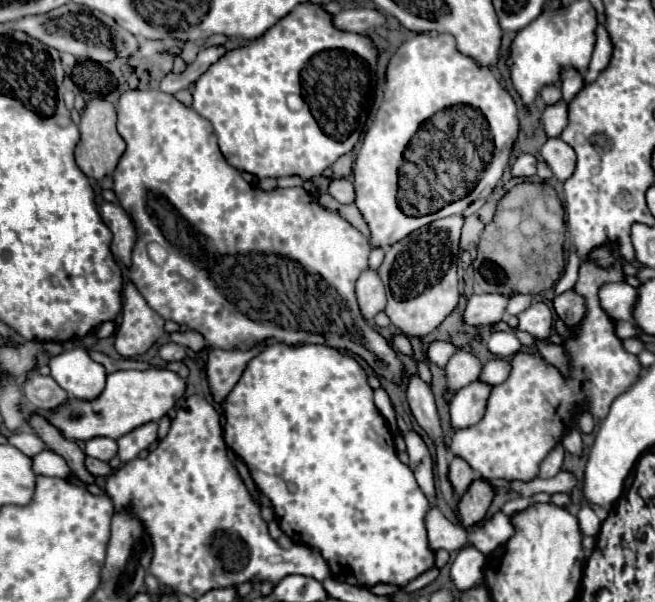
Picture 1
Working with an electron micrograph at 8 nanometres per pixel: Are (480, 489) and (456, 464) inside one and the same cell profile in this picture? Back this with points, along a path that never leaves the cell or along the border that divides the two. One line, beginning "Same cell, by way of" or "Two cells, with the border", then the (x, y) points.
Two cells, with the border (458, 497), (462, 496), (468, 490), (468, 487), (470, 487), (472, 481), (475, 481), (475, 478), (478, 477)

